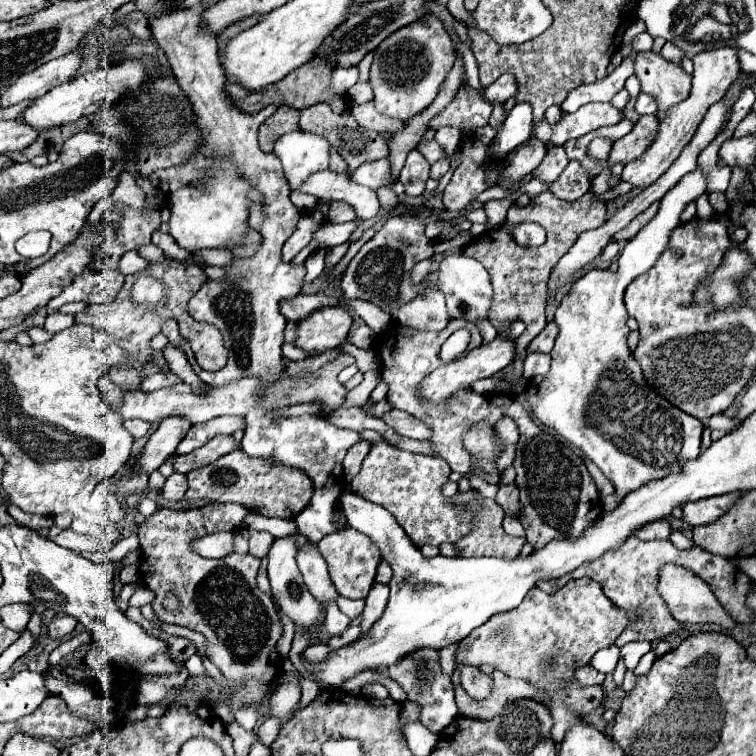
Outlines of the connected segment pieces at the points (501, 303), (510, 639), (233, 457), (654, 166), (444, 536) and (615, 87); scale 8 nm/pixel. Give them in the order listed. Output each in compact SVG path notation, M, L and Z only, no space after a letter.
M542 192L528 206L512 206L508 210L510 224L518 222L537 222L546 228L546 242L538 248L524 248L514 242L510 236L508 228L492 228L480 238L474 238L468 246L464 246L464 254L476 258L478 262L488 268L488 274L492 278L494 286L494 296L492 296L492 310L490 310L490 320L498 330L506 330L512 322L522 320L526 322L526 330L516 340L515 360L524 353L532 338L535 338L546 325L546 298L548 298L548 276L550 270L556 266L556 262L570 250L570 246L576 242L576 238L592 230L596 226L602 226L606 220L606 204L598 202L590 192L584 194L584 198L576 202L566 202L556 198L552 192Z
M590 578L570 580L556 594L534 588L518 608L494 614L484 626L472 630L464 642L458 642L456 662L470 666L490 664L510 678L522 678L542 688L554 720L550 734L560 744L568 726L590 714L603 700L602 686L581 687L574 681L574 670L586 666L600 648L612 646L632 622L634 614L610 602L598 582Z
M242 450L228 452L220 456L216 462L208 464L206 468L192 470L188 474L188 494L186 498L210 498L216 502L236 502L246 506L250 512L262 516L278 516L278 518L296 518L300 510L310 504L314 494L312 480L302 472L290 466L284 466L276 460L252 458Z
M724 46L720 50L700 52L692 58L694 60L694 72L692 72L690 96L666 110L664 118L660 120L656 138L652 140L652 144L644 150L644 154L640 158L636 158L624 166L622 180L626 180L628 184L632 184L638 190L644 190L650 184L654 184L672 166L672 162L680 156L680 152L688 146L688 142L696 134L696 130L698 130L702 118L706 116L708 108L712 106L712 102L718 102L726 94L728 86L732 84L732 80L740 72L740 62L738 62L736 52L738 52L738 48Z
M384 440L372 444L368 456L362 462L362 470L352 480L352 490L366 498L368 502L374 502L378 506L384 506L396 522L406 530L410 540L416 546L424 544L442 544L450 542L454 544L458 538L470 530L472 514L478 510L478 502L472 504L472 512L460 514L446 496L442 496L440 488L450 476L450 466L446 460L436 456L422 456L422 454L410 454L404 452Z
M633 52L606 78L592 84L582 84L576 90L572 90L568 98L562 102L562 112L576 112L581 106L590 102L610 102L612 96L624 88L626 78L632 74L635 56L636 53Z

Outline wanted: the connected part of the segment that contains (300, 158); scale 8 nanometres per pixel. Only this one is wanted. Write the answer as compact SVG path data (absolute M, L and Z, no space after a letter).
M290 132L274 144L274 154L282 160L286 180L298 188L310 174L328 168L328 140L312 132Z

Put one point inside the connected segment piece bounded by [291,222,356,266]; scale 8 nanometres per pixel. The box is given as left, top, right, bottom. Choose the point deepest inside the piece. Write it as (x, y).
(329, 235)

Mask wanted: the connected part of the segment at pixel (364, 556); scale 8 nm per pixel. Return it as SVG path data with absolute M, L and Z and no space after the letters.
M346 528L346 530L336 530L334 534L328 534L324 536L320 542L318 542L318 548L322 552L322 556L326 558L328 562L328 570L330 570L330 578L332 578L332 584L336 586L338 594L346 596L346 598L366 598L372 584L374 584L374 576L376 576L376 566L380 564L380 552L376 550L376 544L360 534L358 530L354 528Z

